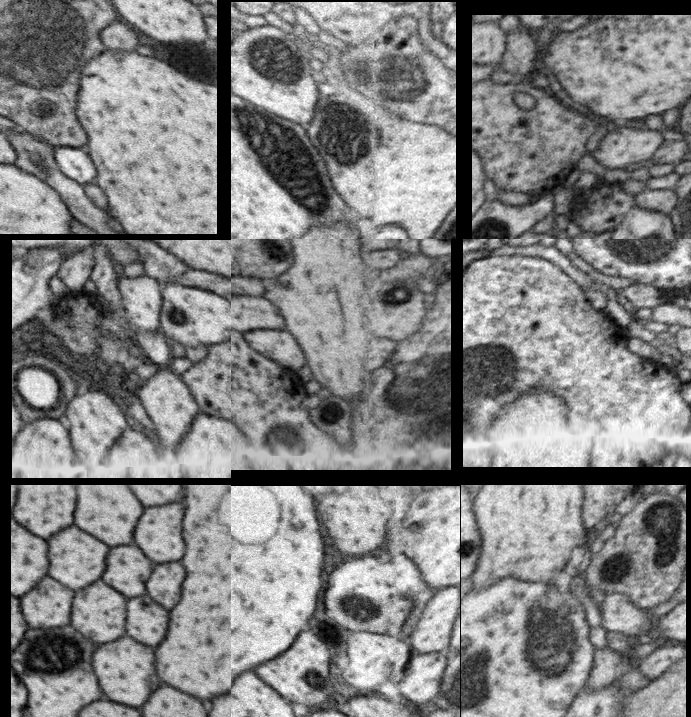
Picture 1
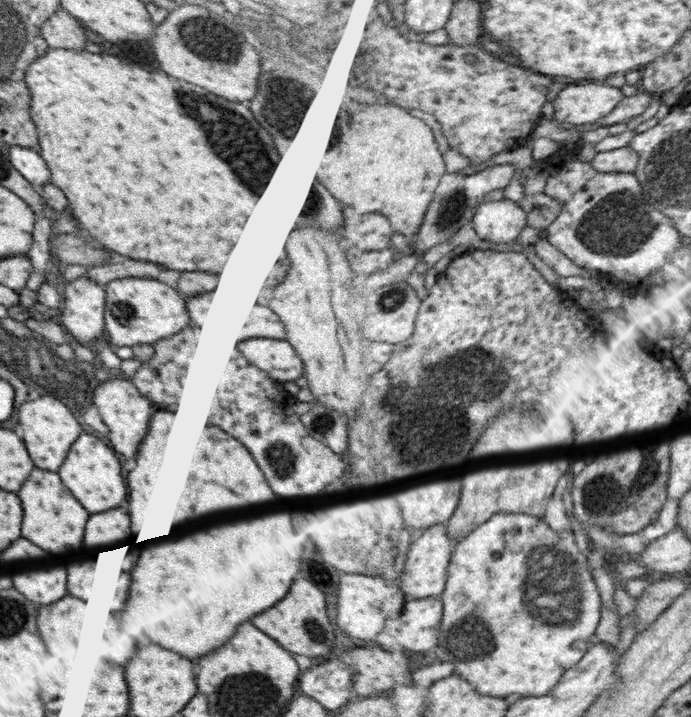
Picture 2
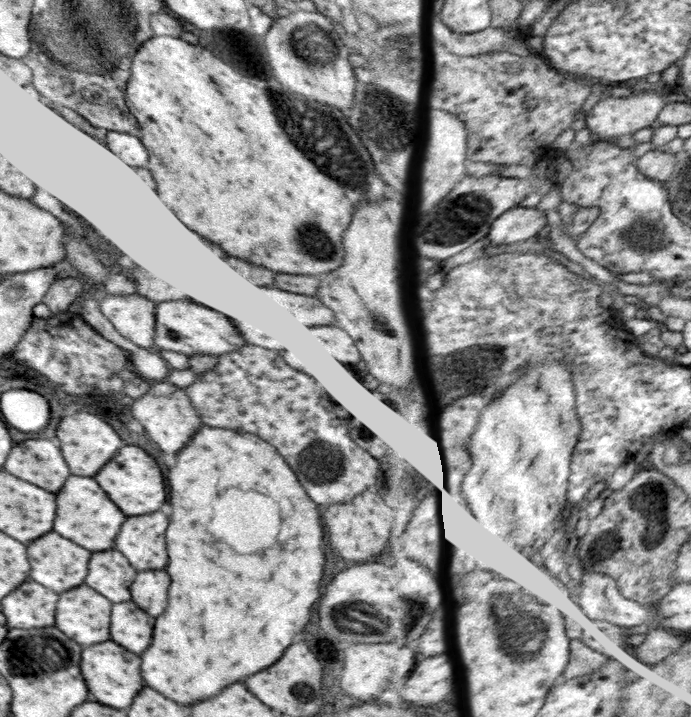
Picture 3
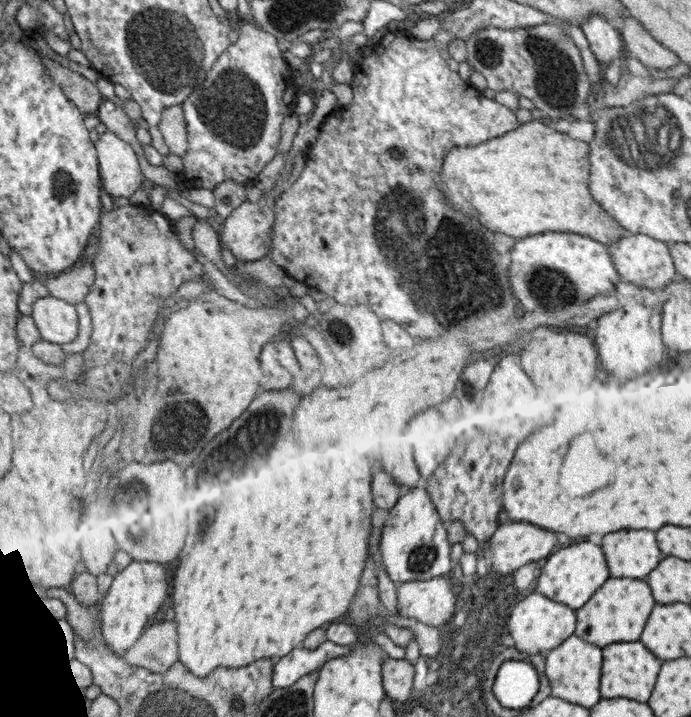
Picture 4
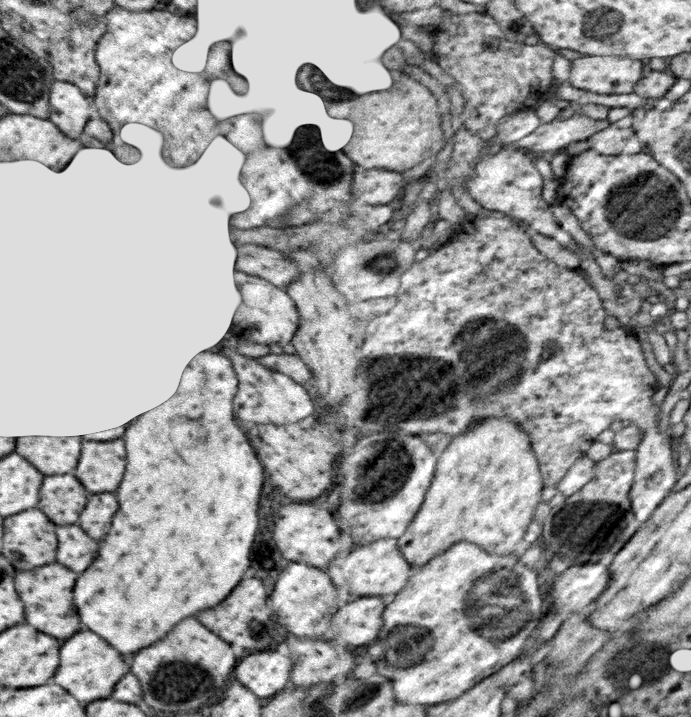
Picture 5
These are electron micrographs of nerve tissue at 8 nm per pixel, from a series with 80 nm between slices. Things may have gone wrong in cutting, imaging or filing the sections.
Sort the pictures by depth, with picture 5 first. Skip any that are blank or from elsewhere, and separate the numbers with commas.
5, 4, 2, 1, 3

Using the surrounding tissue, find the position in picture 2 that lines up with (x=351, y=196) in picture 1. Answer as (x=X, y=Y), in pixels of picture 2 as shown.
(x=331, y=184)

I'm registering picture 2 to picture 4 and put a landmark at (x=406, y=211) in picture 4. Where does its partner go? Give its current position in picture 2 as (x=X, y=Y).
(x=494, y=388)

